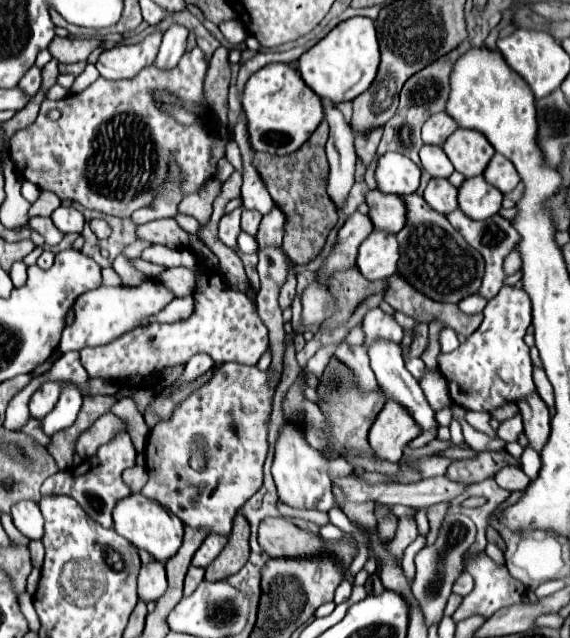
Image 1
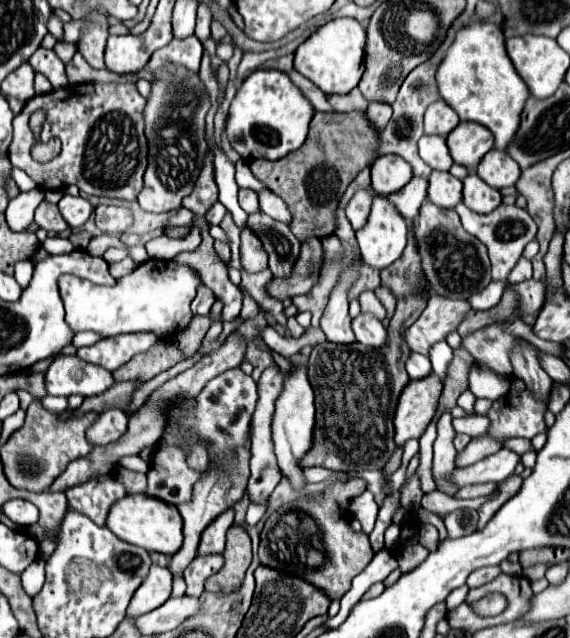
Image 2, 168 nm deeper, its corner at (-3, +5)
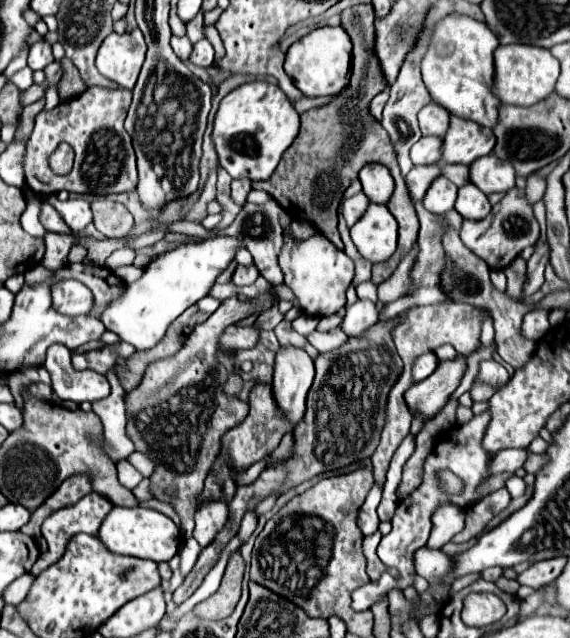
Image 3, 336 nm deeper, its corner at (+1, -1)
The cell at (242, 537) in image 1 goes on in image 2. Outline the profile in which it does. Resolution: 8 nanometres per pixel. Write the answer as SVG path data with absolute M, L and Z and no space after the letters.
M230 527L224 557L224 567L206 581L208 593L230 593L236 591L238 585L244 581L244 573L252 561L252 549L250 537L242 527Z

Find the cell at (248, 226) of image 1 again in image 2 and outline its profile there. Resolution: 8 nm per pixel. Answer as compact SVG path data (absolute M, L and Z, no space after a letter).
M240 189L238 191L238 201L240 201L240 207L246 211L246 213L252 213L252 211L258 211L258 193L252 191L252 189Z

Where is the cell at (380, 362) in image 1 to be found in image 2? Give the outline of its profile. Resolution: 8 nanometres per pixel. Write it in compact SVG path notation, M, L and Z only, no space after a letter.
M360 313L352 319L352 331L358 343L366 347L382 347L388 341L386 327L372 313Z

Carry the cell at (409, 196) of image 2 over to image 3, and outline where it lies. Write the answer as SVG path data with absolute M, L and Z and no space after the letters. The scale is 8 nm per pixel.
M430 165L430 167L412 167L412 171L406 175L406 185L408 185L408 193L412 197L414 203L422 201L426 189L430 187L430 183L440 175L440 165Z

